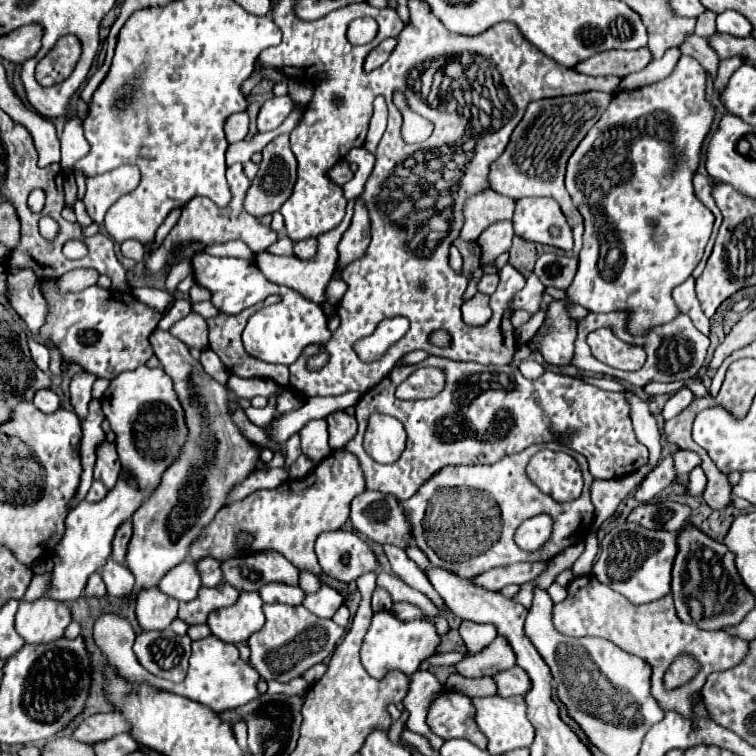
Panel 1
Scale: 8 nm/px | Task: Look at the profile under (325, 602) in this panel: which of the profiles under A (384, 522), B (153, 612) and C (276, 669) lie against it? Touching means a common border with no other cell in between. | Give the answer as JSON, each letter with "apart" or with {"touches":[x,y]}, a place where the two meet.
{"A":"apart","B":"apart","C":{"touches":[315,613]}}

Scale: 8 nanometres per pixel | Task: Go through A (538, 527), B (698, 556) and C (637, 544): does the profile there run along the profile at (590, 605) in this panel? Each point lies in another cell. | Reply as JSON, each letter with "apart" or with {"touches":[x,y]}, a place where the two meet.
{"A":"apart","B":{"touches":[690,623]},"C":{"touches":[624,595]}}

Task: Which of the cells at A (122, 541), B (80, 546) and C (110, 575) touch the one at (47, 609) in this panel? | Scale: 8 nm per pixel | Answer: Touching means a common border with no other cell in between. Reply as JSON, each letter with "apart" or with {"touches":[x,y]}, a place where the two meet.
{"A":"apart","B":{"touches":[57,601]},"C":"apart"}

